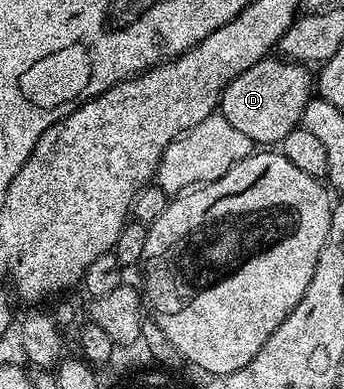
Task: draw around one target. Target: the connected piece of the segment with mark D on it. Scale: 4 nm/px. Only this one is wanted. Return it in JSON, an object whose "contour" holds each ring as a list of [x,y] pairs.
{"contour":[[[269,57],[258,61],[258,65],[246,69],[246,73],[234,77],[234,81],[230,81],[230,85],[226,85],[220,98],[218,114],[226,117],[226,121],[230,121],[230,125],[234,125],[234,129],[246,133],[246,137],[250,137],[253,144],[279,145],[286,137],[286,133],[294,130],[303,120],[304,107],[308,104],[309,99],[313,98],[314,75],[313,72],[308,71],[311,70],[305,64],[293,63],[283,57]]]}

